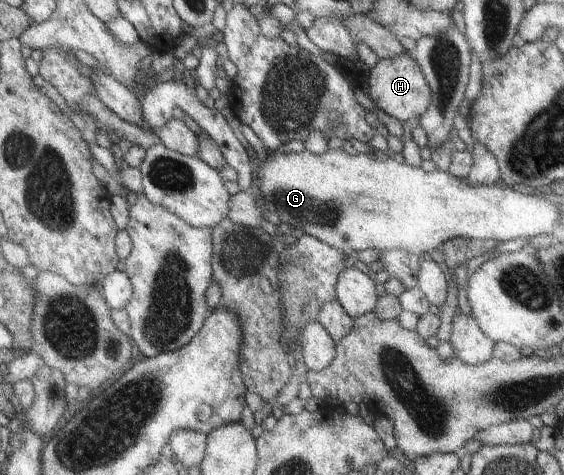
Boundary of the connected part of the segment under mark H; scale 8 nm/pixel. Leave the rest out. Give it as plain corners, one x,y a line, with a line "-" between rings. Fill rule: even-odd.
401,54
380,59
377,65
368,71
369,95
377,107
399,121
411,123
423,115
429,107
432,91
419,67
410,55

